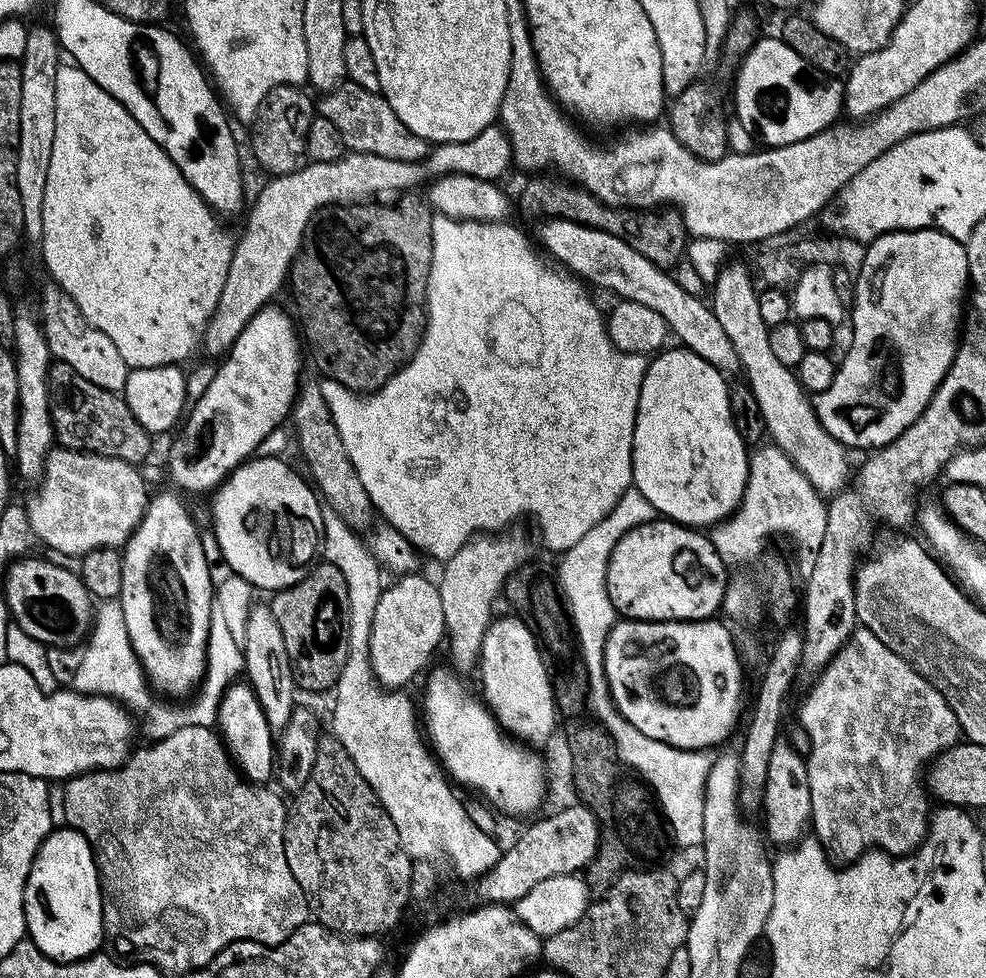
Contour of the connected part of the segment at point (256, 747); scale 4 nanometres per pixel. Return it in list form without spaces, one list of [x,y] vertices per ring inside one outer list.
[[[235,682],[224,693],[216,715],[218,730],[229,755],[245,779],[253,783],[267,783],[276,766],[274,733],[266,722],[265,712],[251,685]]]

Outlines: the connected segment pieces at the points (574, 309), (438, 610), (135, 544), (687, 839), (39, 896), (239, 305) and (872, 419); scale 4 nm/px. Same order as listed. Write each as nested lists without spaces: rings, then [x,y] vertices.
[[[433,215],[428,325],[412,359],[377,392],[361,394],[327,378],[319,381],[326,406],[330,406],[334,426],[338,426],[338,434],[342,434],[342,446],[346,446],[346,454],[350,454],[350,462],[354,462],[354,470],[358,470],[358,478],[362,478],[366,494],[370,494],[373,509],[379,515],[381,512],[386,523],[405,536],[417,553],[424,555],[425,552],[439,562],[445,562],[477,534],[496,534],[523,516],[533,516],[545,546],[555,554],[563,554],[578,542],[578,538],[583,538],[593,526],[598,526],[598,522],[614,510],[624,491],[633,487],[632,439],[642,378],[648,369],[649,357],[616,348],[608,333],[605,313],[600,313],[599,306],[584,293],[585,285],[579,279],[560,272],[540,261],[539,254],[532,252],[531,244],[512,222],[456,220],[453,216]]]
[[[404,574],[385,587],[378,598],[378,610],[374,610],[374,626],[370,634],[370,658],[376,679],[386,688],[403,689],[420,671],[429,667],[428,659],[436,656],[438,642],[445,639],[444,615],[442,614],[442,598],[440,589],[421,574]]]
[[[164,492],[161,496],[153,495],[148,501],[148,507],[145,508],[143,516],[140,517],[140,523],[132,531],[132,537],[129,538],[127,544],[123,545],[122,555],[124,557],[122,590],[118,599],[122,606],[122,612],[125,614],[126,630],[133,650],[140,660],[140,665],[146,673],[147,679],[149,681],[152,679],[152,684],[158,691],[169,692],[172,696],[184,696],[192,687],[195,689],[205,677],[205,668],[208,662],[208,635],[210,634],[211,614],[214,609],[214,579],[212,580],[212,572],[208,569],[208,556],[204,553],[204,544],[200,541],[200,532],[196,529],[195,522],[188,517],[187,506],[172,492]]]
[[[617,719],[616,725],[610,728],[620,759],[634,769],[656,793],[663,815],[670,825],[671,835],[680,848],[698,847],[704,843],[704,787],[708,781],[708,768],[705,753],[697,750],[686,752],[666,742],[658,742],[654,738],[646,738],[630,722]]]
[[[67,826],[57,827],[40,843],[24,887],[24,927],[27,939],[33,940],[38,950],[42,950],[42,954],[52,960],[87,960],[89,956],[101,951],[100,943],[103,945],[106,937],[100,897],[100,875],[96,869],[96,859],[92,856],[92,847],[88,845],[88,839],[83,832]]]
[[[493,126],[466,142],[437,144],[423,160],[415,164],[354,152],[332,164],[308,162],[285,176],[272,176],[269,184],[257,194],[248,212],[248,225],[235,241],[228,277],[222,286],[218,306],[208,320],[208,330],[204,333],[203,343],[208,344],[207,355],[220,358],[227,354],[250,318],[254,318],[254,314],[261,312],[269,302],[275,301],[272,299],[276,291],[283,284],[285,287],[289,279],[304,231],[321,208],[341,202],[380,198],[383,192],[408,194],[416,190],[420,183],[423,185],[429,178],[437,176],[477,176],[496,182],[507,168],[512,167],[512,143],[503,128]]]
[[[937,228],[887,232],[865,248],[868,249],[860,264],[860,274],[858,270],[855,277],[854,316],[860,319],[860,332],[853,334],[852,345],[844,361],[839,361],[834,382],[830,382],[826,390],[815,393],[812,400],[818,422],[822,422],[824,429],[848,450],[884,448],[924,413],[956,357],[958,333],[962,328],[962,305],[970,284],[967,247]]]

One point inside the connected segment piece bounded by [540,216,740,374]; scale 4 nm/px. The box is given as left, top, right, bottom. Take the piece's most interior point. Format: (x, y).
(608, 261)

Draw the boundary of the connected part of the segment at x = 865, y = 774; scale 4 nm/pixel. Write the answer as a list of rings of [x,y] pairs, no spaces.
[[[863,626],[857,627],[852,637],[844,643],[844,648],[838,654],[834,654],[834,658],[825,666],[824,671],[815,677],[813,684],[816,685],[809,690],[808,697],[800,704],[798,724],[809,735],[811,746],[806,759],[810,774],[810,806],[812,807],[810,828],[815,839],[820,841],[824,851],[836,862],[851,862],[864,855],[865,852],[873,850],[883,850],[889,852],[891,856],[906,856],[916,851],[924,843],[930,823],[930,811],[928,812],[930,796],[926,791],[924,781],[926,769],[945,748],[953,748],[962,736],[960,723],[954,710],[948,704],[947,696],[925,673],[919,672],[910,661],[903,660],[897,652],[890,650],[890,646],[881,642],[870,629]]]

